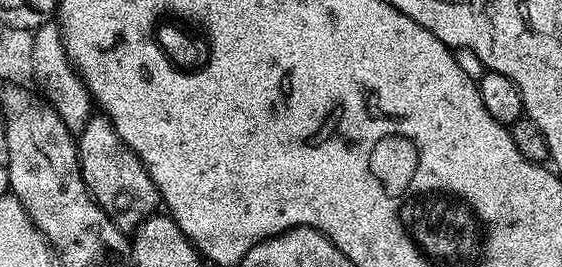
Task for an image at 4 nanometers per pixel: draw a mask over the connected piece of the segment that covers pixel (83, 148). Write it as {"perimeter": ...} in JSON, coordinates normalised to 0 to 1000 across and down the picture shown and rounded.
{"perimeter":[[[164,427],[158,438],[148,494],[137,509],[137,551],[151,697],[219,873],[238,873],[253,824],[278,805],[281,779],[276,775],[286,764],[283,700],[244,577],[208,502],[201,457],[189,427]]]}

